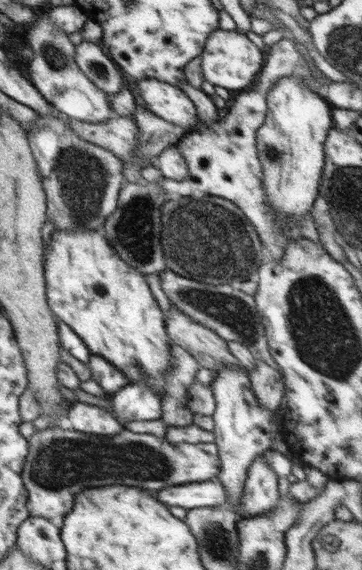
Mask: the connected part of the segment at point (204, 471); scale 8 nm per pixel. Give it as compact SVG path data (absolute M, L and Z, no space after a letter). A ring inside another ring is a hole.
M50 426L27 438L29 453L21 477L26 487L26 506L32 517L65 516L74 506L74 494L96 486L136 486L160 490L164 486L210 481L218 477L220 457L214 443L168 443L164 438L124 429L114 436L86 435Z

